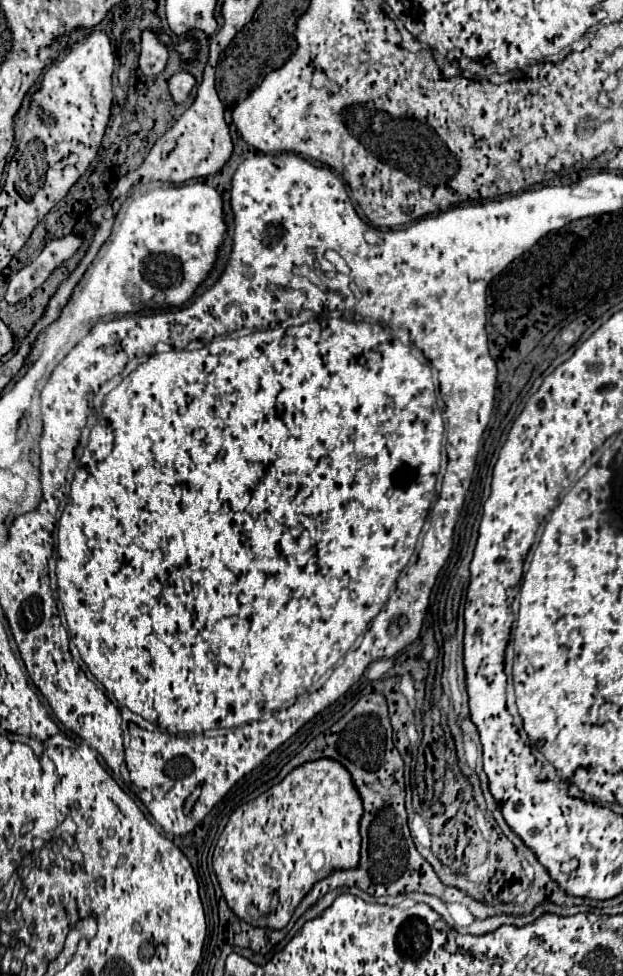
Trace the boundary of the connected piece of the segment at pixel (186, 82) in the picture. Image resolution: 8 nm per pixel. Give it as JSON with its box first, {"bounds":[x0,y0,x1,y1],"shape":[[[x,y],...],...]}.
{"bounds":[169,72,195,102],"shape":[[[179,72],[169,80],[169,90],[175,102],[183,102],[189,96],[193,86],[195,86],[195,78],[187,72]]]}

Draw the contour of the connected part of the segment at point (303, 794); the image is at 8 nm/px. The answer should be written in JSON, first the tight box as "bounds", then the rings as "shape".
{"bounds":[213,760,363,930],"shape":[[[335,760],[307,762],[295,768],[269,792],[237,808],[229,818],[213,854],[213,870],[229,908],[251,926],[269,926],[273,930],[283,928],[291,920],[295,906],[317,880],[329,876],[337,868],[341,870],[357,866],[361,814],[363,804],[357,788],[353,786],[349,772]]]}

